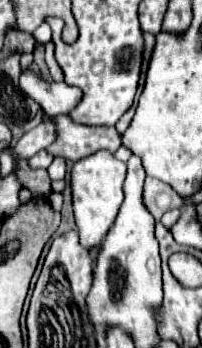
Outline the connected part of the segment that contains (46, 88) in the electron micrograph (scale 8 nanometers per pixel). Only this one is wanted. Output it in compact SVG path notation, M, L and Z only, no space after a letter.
M29 70L21 72L21 90L31 96L49 116L71 112L71 108L75 108L75 104L79 104L83 98L79 88L71 88L65 82L47 84Z

